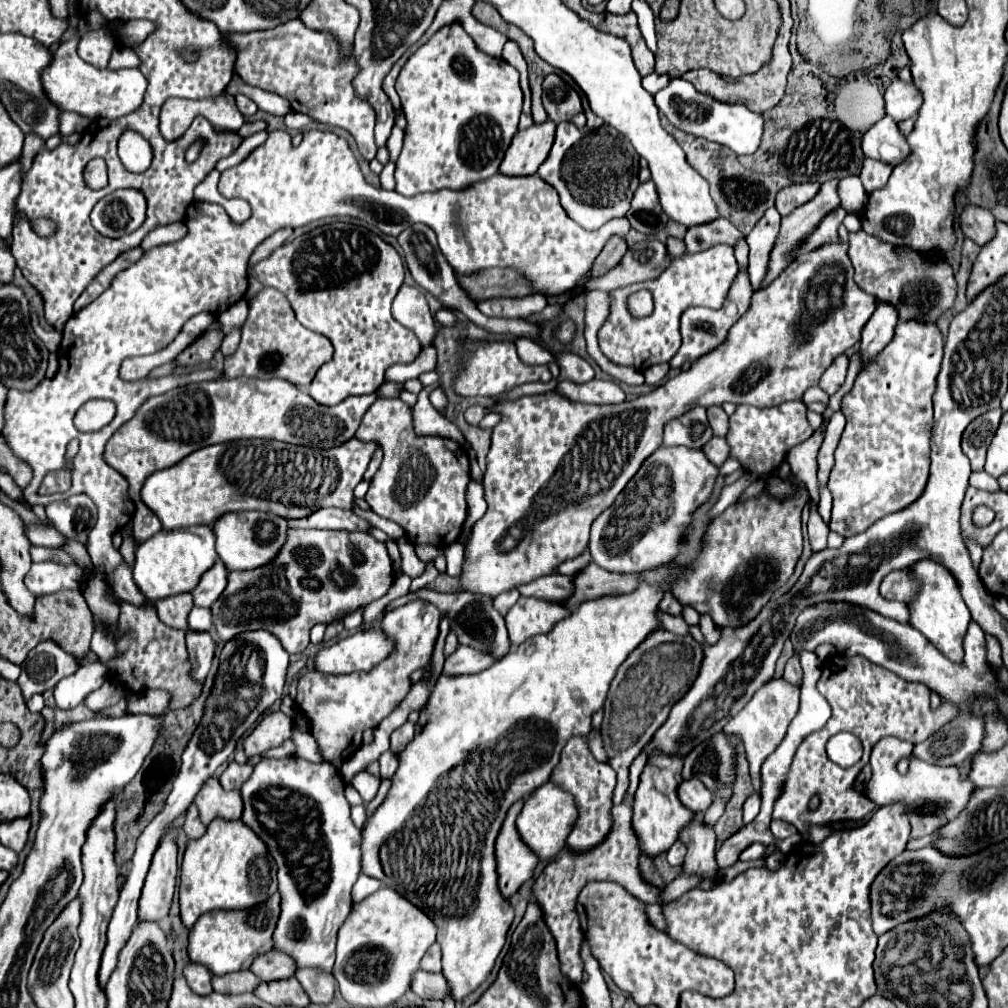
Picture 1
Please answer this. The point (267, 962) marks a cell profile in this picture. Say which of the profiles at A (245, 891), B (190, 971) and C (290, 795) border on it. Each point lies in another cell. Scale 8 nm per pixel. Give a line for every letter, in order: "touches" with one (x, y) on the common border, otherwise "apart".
A: apart
B: apart
C: touches (287, 954)

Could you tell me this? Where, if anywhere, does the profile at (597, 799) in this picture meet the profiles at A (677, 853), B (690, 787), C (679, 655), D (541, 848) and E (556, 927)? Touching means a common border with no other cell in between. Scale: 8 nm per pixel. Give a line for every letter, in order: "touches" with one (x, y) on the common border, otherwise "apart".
A: apart
B: apart
C: touches (615, 781)
D: touches (575, 806)
E: touches (599, 841)

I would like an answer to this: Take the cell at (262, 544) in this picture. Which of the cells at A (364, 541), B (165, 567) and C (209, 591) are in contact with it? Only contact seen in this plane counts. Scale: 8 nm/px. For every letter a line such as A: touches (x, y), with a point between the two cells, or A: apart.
A: touches (267, 561)
B: touches (214, 543)
C: touches (223, 564)

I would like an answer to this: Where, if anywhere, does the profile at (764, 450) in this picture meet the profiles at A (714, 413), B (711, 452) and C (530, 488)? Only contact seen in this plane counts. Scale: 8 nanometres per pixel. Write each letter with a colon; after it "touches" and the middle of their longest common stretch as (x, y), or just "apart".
A: touches (728, 426)
B: touches (728, 446)
C: touches (768, 406)

